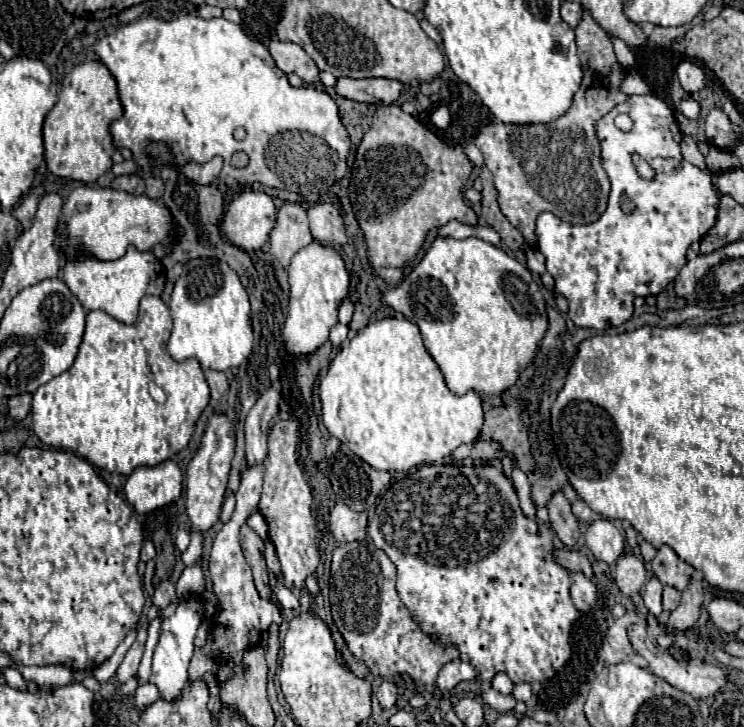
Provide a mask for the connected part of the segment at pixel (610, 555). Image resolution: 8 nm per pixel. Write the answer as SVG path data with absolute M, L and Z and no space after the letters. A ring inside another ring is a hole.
M606 518L594 520L586 530L586 544L592 550L594 558L614 564L624 550L624 538L620 530Z

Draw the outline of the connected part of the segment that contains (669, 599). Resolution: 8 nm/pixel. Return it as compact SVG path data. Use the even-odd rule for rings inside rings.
M664 586L662 604L664 604L664 610L666 610L666 612L676 610L676 606L680 604L680 592L678 592L676 588L672 588L672 586Z

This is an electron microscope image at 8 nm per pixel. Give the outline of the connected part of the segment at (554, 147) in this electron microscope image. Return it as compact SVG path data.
M584 10L584 18L576 28L576 44L582 64L582 84L564 116L556 118L552 124L518 126L492 122L484 126L474 140L494 176L502 214L522 232L530 246L536 246L534 228L540 212L552 212L568 224L590 224L596 222L608 206L610 180L600 160L596 122L616 104L628 100L628 94L620 92L626 72L616 60L610 38L588 10Z

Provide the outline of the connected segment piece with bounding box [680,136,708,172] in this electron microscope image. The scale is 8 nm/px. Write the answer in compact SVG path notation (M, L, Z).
M684 136L680 146L682 146L682 156L684 156L684 160L688 160L690 164L698 166L700 170L708 172L708 168L706 168L706 162L704 162L704 156L698 152L698 146L696 146L696 142L694 142L690 136Z

